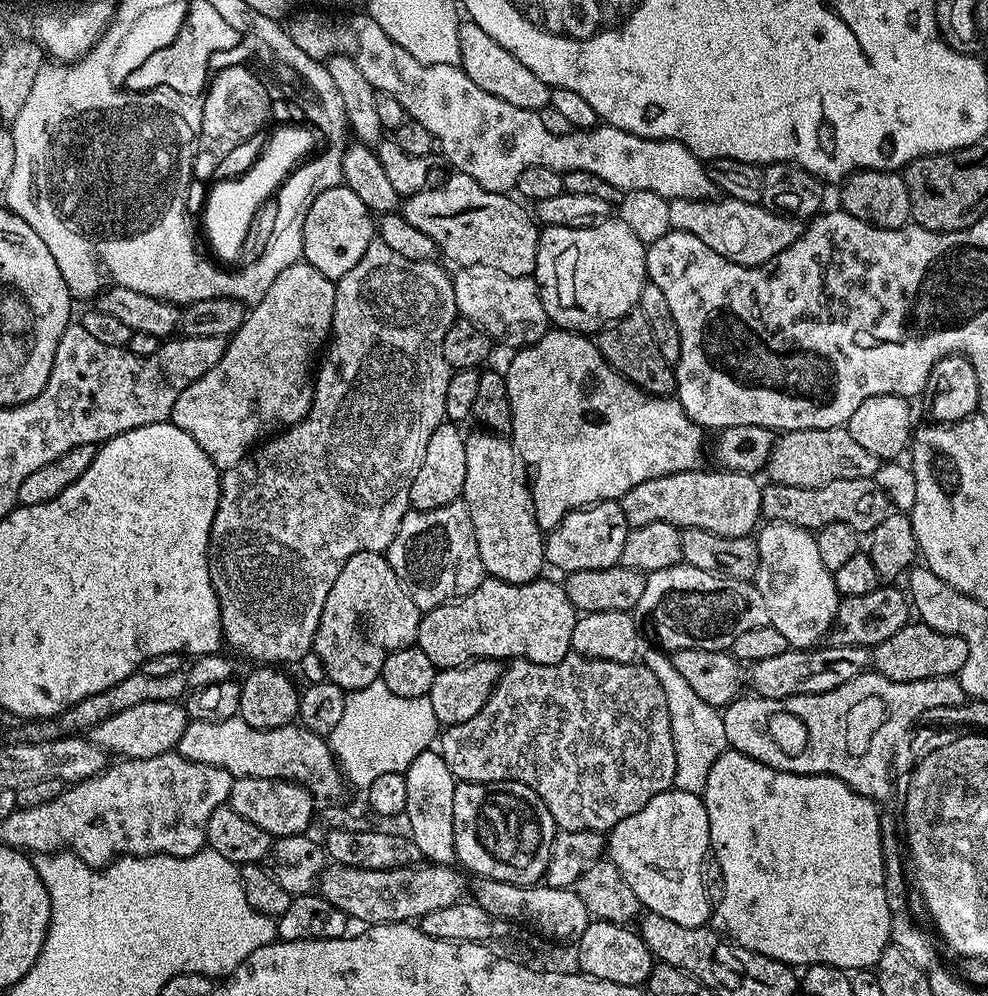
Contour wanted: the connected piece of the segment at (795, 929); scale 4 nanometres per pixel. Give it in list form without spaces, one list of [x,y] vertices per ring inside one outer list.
[[[735,750],[723,752],[714,766],[710,766],[710,776],[706,778],[706,786],[702,793],[702,799],[706,806],[706,814],[710,822],[710,838],[708,839],[710,845],[711,855],[716,857],[718,866],[722,866],[722,882],[724,883],[724,893],[722,898],[715,901],[714,904],[714,924],[721,933],[729,941],[739,942],[740,945],[748,950],[754,950],[758,954],[766,954],[775,960],[781,960],[784,964],[791,964],[793,966],[807,966],[810,964],[829,964],[830,966],[838,966],[839,968],[847,968],[855,970],[857,968],[872,968],[882,954],[882,950],[887,948],[891,939],[892,931],[890,930],[890,922],[892,915],[890,914],[890,906],[886,902],[886,886],[884,885],[884,853],[886,851],[886,841],[882,835],[882,823],[880,824],[880,812],[877,801],[869,800],[868,797],[858,794],[850,787],[849,784],[843,784],[837,776],[800,776],[796,772],[780,772],[776,768],[766,766],[762,762],[758,762],[754,758],[750,758],[746,754]]]

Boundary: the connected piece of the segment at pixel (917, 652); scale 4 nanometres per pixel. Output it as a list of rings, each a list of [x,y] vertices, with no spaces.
[[[919,622],[905,624],[898,634],[890,634],[886,642],[875,645],[870,652],[871,667],[880,676],[894,682],[937,680],[943,676],[956,676],[966,666],[968,647],[963,636],[942,634]]]

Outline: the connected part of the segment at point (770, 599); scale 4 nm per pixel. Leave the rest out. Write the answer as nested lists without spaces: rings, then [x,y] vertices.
[[[768,522],[755,533],[754,539],[760,559],[754,583],[762,598],[766,598],[768,623],[780,631],[791,647],[819,645],[832,631],[842,597],[832,572],[822,566],[815,535],[809,529],[793,524]]]

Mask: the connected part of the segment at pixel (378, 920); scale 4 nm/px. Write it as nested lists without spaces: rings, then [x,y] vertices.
[[[329,863],[320,875],[318,894],[326,898],[333,906],[338,906],[353,921],[361,920],[364,926],[374,924],[402,924],[419,922],[426,914],[434,910],[443,910],[446,906],[454,906],[465,899],[464,880],[455,872],[455,867],[447,864],[421,863],[419,866],[407,868],[355,868],[349,864]]]

